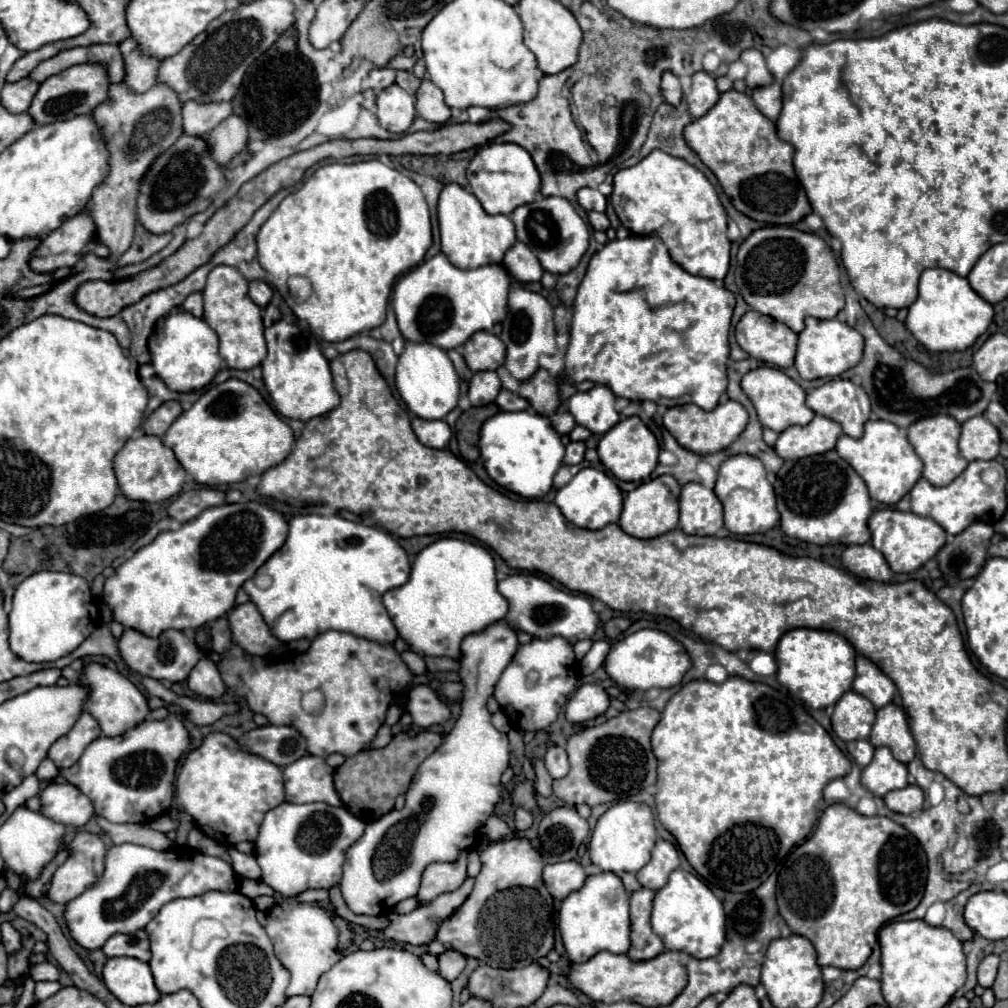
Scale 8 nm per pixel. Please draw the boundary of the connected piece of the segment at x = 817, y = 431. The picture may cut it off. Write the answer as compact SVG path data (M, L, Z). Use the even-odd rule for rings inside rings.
M814 416L806 426L786 428L774 448L782 460L798 460L804 456L824 454L836 446L842 426L826 416Z

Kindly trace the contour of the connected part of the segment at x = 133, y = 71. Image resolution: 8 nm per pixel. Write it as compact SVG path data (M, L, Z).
M130 38L120 44L120 52L126 70L122 82L136 94L150 90L156 84L156 68L160 66L160 60L148 60L148 56L140 56L140 52L136 52L136 44L132 44Z

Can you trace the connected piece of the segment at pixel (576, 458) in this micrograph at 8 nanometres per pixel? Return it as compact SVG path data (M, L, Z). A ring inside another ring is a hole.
M570 442L566 446L566 456L564 456L564 464L578 464L584 460L584 452L586 452L586 444L584 442Z

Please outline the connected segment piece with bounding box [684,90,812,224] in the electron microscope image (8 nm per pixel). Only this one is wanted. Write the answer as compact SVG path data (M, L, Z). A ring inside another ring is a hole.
M724 92L708 114L684 128L684 138L716 174L722 190L744 216L768 224L796 224L812 212L804 188L794 174L792 144L778 138L776 124L754 106L748 94Z

